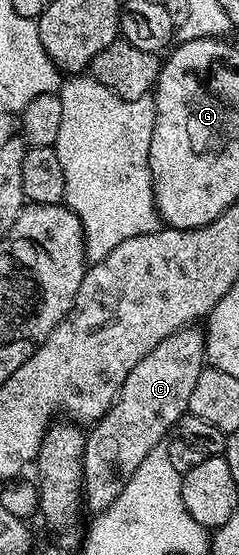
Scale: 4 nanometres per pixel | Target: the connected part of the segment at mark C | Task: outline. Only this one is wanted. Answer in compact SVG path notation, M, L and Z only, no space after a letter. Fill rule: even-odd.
M184 328L173 336L165 336L165 340L129 372L109 412L90 427L83 457L88 511L107 510L123 491L124 482L137 472L141 460L168 437L167 429L178 427L180 418L188 413L187 401L205 362L205 334L202 329L195 329L199 328Z

